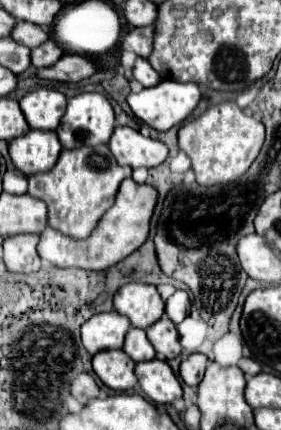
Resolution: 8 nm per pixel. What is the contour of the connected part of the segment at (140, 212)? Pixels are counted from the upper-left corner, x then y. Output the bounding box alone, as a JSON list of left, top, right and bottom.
[38,177,158,271]

